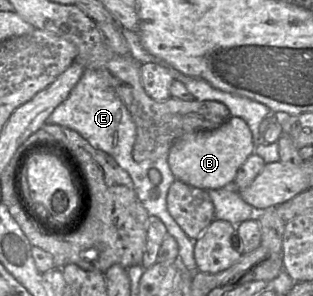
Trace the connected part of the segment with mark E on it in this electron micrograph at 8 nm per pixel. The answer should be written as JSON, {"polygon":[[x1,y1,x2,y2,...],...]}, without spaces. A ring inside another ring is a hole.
{"polygon":[[85,69,78,83,71,90,68,98,49,116,47,123,57,124,78,132,94,148,109,154,118,165,131,177,137,195,150,216,159,218,165,225,168,234,173,236,179,247,179,264,191,272,199,272,194,257,195,240,190,239,175,222,167,209,167,195,171,184,176,180,172,173,168,158,144,160,136,162,132,156,136,140,135,123,113,87,102,75,94,70],[157,169,161,175,159,184,154,185,148,172]]}

